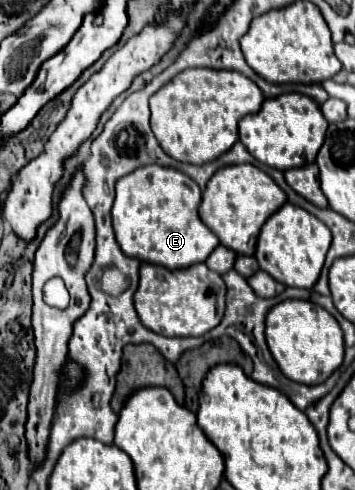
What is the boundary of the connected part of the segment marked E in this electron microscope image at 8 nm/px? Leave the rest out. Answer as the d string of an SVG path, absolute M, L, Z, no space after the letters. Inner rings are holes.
M148 164L122 176L116 182L112 222L124 254L140 258L142 262L166 266L168 270L204 262L218 246L218 238L198 216L200 198L202 192L198 184L174 168Z

